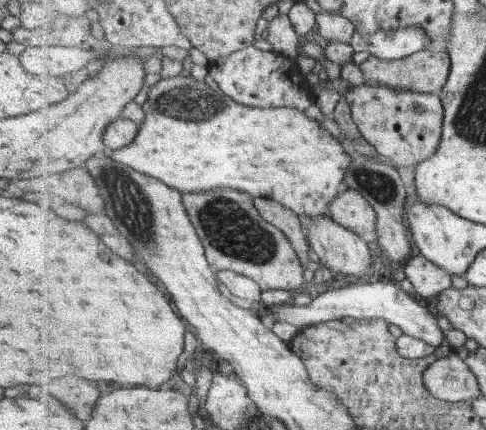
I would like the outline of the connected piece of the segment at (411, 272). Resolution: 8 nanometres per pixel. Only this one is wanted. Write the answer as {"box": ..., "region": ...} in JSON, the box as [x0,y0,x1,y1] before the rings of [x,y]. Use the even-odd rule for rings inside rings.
{"box":[402,252,452,298],"region":[[[415,252],[402,268],[420,298],[436,297],[442,291],[452,288],[451,274],[420,253]]]}

